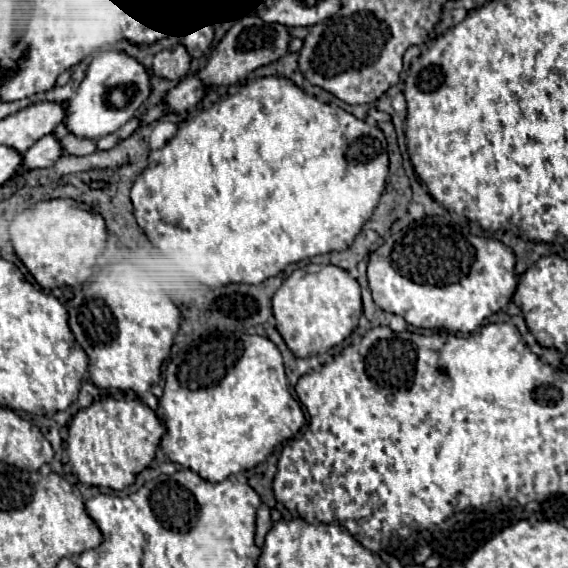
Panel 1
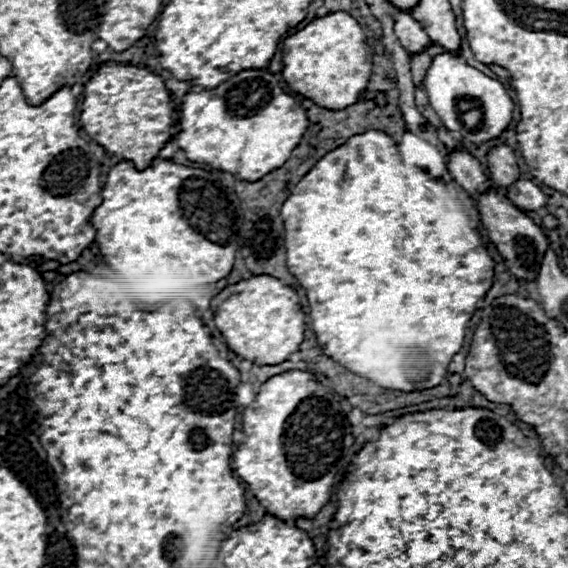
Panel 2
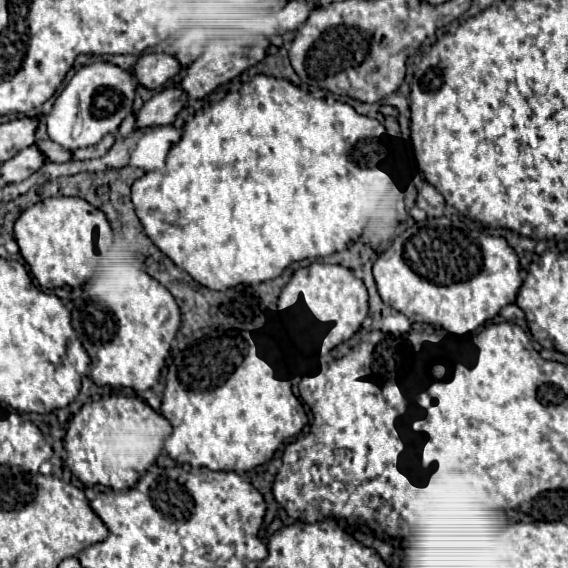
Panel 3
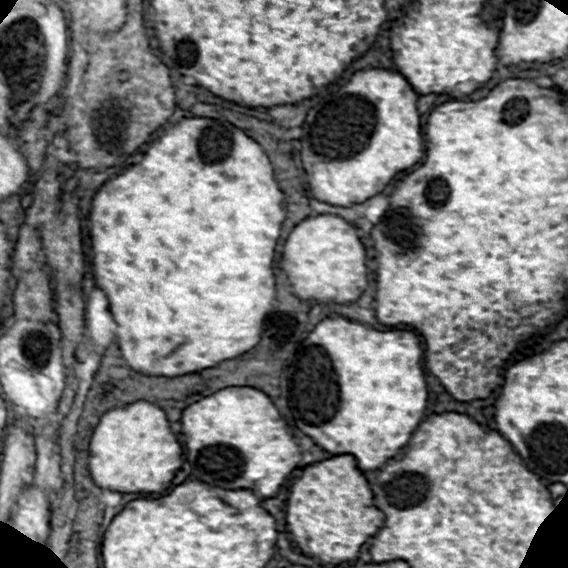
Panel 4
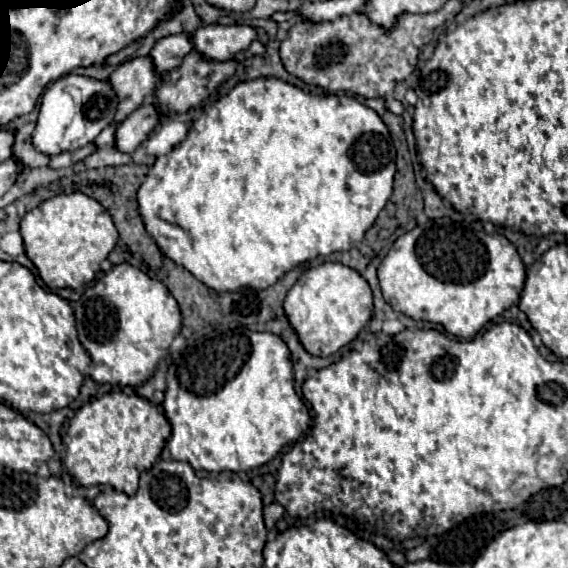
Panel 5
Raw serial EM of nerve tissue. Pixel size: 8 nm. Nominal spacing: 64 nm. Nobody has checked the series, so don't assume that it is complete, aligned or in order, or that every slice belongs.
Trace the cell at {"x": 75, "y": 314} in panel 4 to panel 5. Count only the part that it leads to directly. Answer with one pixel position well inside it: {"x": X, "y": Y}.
{"x": 144, "y": 120}

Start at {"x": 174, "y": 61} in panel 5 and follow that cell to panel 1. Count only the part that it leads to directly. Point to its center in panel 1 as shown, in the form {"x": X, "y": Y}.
{"x": 199, "y": 38}

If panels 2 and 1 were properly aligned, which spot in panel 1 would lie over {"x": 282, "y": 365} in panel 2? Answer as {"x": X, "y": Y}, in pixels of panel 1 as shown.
{"x": 365, "y": 286}

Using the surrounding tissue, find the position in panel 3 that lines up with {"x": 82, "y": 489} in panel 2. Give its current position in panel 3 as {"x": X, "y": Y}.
{"x": 490, "y": 485}

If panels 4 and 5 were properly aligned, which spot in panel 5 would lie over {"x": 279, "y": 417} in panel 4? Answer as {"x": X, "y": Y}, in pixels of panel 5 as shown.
{"x": 167, "y": 348}

